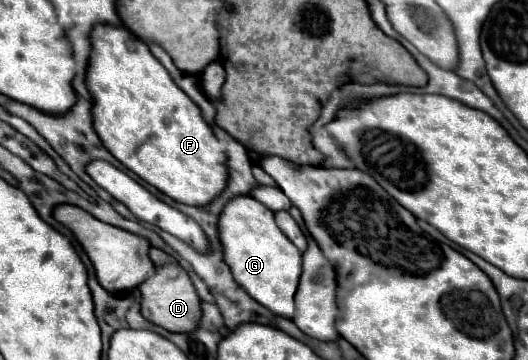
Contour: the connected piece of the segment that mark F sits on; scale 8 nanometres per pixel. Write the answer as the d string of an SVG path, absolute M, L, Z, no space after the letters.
M99 24L91 30L89 36L93 50L87 70L87 86L95 98L95 130L105 148L123 166L127 166L131 172L155 186L165 196L189 206L207 206L209 202L213 202L227 184L227 152L215 138L211 126L203 120L201 108L193 104L193 100L189 100L189 96L185 96L181 88L177 88L163 64L149 52L147 44L137 40L127 28Z

